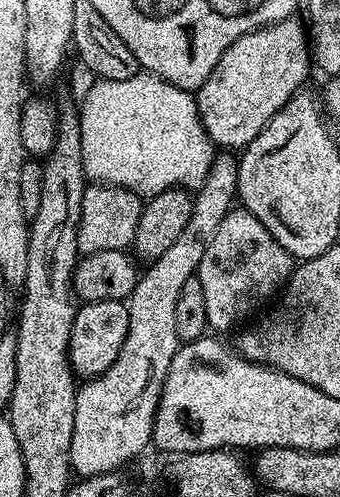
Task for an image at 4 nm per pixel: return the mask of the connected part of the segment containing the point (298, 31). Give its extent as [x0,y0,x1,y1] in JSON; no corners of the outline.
[197,16,313,152]

